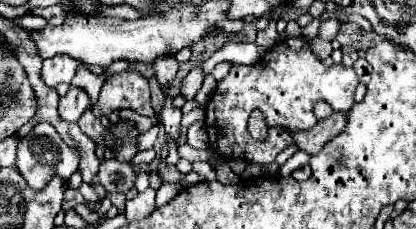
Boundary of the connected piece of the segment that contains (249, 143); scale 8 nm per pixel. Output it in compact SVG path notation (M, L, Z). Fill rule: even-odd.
M283 40L273 46L261 62L253 66L235 64L231 72L219 80L213 98L205 106L209 142L225 158L243 158L253 164L269 164L283 148L293 144L295 132L311 130L317 124L313 114L313 104L317 100L327 100L333 110L349 112L357 86L359 78L353 68L345 68L341 64L323 66L323 62L311 52L307 40ZM255 108L259 108L267 120L267 140L253 140L247 132L247 120Z

